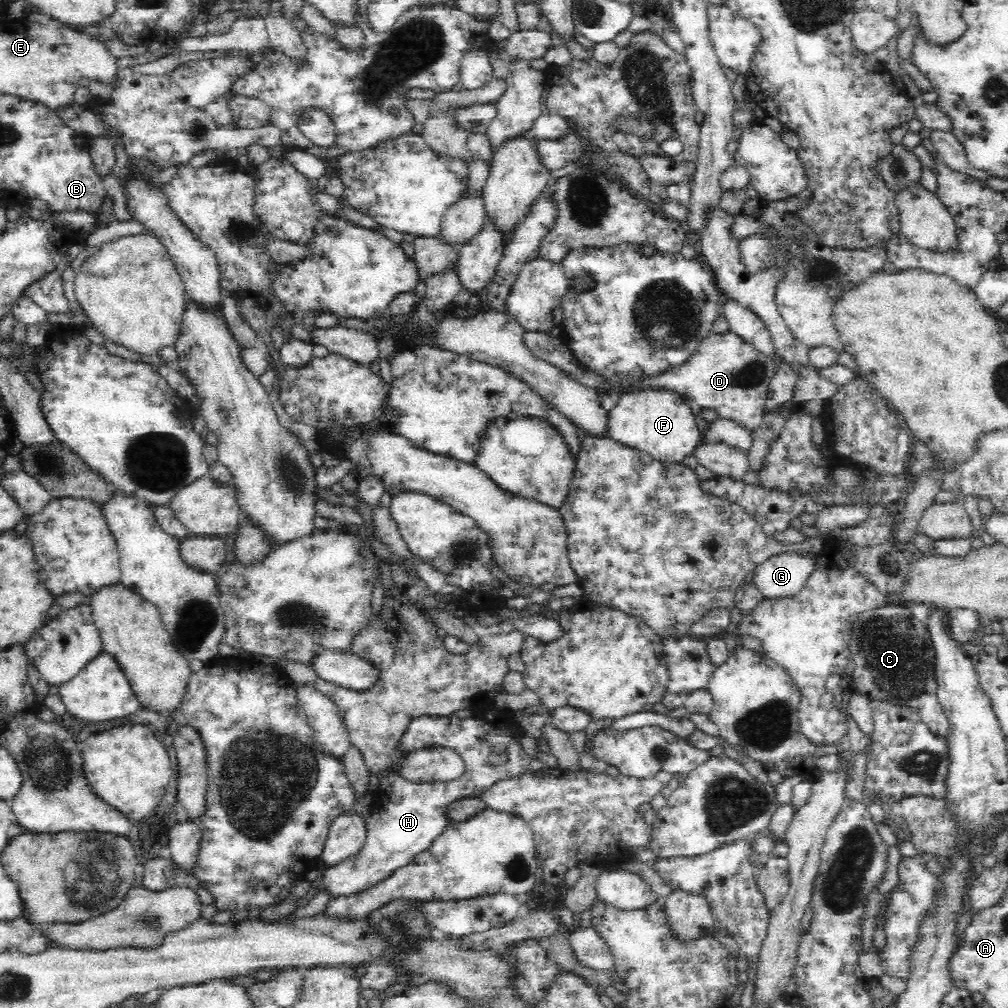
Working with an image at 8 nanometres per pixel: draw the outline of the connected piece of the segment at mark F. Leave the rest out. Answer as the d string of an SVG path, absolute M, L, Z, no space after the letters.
M636 390L619 395L618 404L607 411L605 436L628 448L648 453L657 461L682 462L682 459L692 455L699 445L699 428L699 418L692 413L688 402L684 402L684 396L669 390Z

